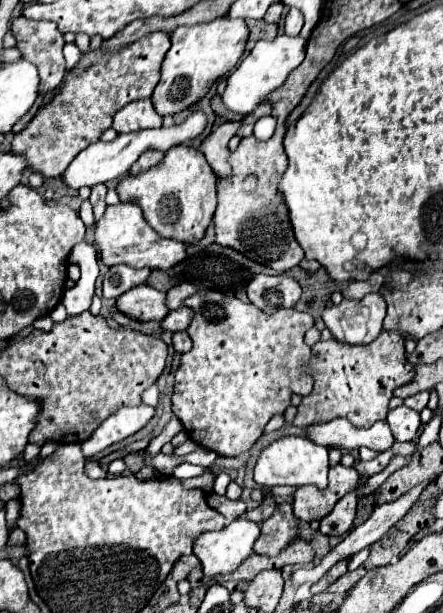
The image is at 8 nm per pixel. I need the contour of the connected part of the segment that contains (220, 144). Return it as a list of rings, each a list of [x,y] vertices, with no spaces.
[[[242,120],[220,124],[198,148],[206,156],[210,168],[214,170],[214,174],[218,178],[230,178],[232,176],[232,168],[228,164],[228,156],[230,156],[228,140],[238,132],[240,124],[242,124]]]

